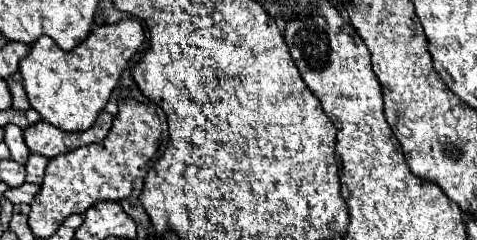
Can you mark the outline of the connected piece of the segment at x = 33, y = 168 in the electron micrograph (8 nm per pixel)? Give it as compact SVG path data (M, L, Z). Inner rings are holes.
M31 155L29 163L27 163L27 183L41 185L47 163L49 163L47 157L43 157L43 155Z

